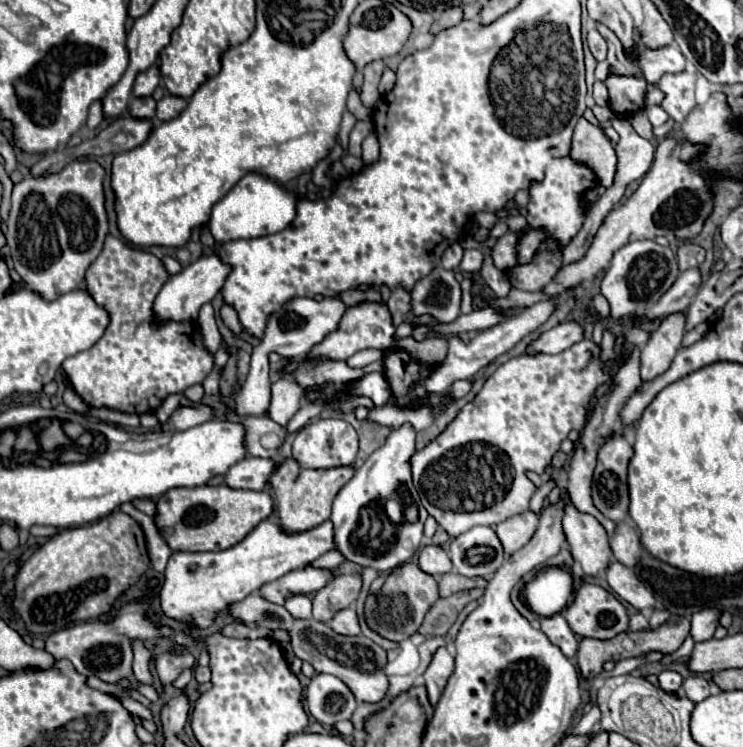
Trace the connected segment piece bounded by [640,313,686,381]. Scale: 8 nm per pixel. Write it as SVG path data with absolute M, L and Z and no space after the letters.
M674 313L662 319L658 331L652 333L650 341L640 353L642 381L654 379L656 375L664 373L670 367L676 351L682 347L680 341L684 335L684 325L686 325L686 319L682 313Z

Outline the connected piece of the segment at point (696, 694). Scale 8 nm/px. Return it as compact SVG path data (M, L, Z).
M690 675L690 677L686 677L680 691L682 691L690 701L694 701L694 703L704 701L704 699L712 693L710 683L708 683L702 675Z

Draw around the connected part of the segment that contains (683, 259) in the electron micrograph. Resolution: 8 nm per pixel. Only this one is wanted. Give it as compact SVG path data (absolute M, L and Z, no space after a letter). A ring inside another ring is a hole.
M684 243L680 249L678 249L678 263L680 263L680 269L686 271L690 267L698 267L702 261L704 261L704 249L700 245L694 245L694 243Z

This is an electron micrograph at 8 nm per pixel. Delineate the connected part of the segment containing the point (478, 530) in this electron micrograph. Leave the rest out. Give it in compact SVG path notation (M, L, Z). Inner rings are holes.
M472 527L450 541L450 559L464 577L494 575L504 561L500 539L490 527Z

